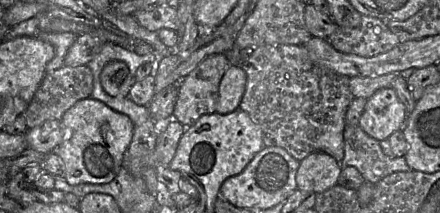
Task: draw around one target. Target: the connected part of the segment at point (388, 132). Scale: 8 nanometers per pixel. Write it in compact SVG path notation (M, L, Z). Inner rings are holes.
M391 87L377 90L367 99L359 127L370 137L381 141L402 130L407 121L405 106Z

